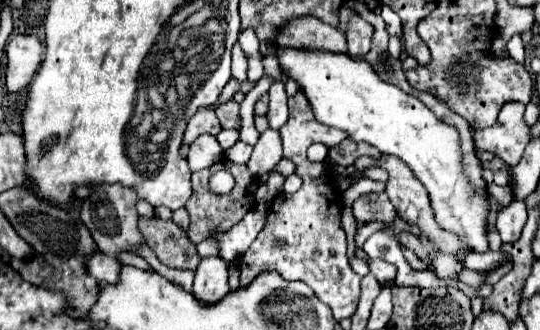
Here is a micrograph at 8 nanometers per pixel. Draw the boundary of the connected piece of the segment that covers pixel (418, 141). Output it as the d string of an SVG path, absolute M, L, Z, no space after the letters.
M277 48L277 58L283 78L299 84L299 90L307 96L317 122L347 132L349 140L357 144L367 142L375 146L383 156L391 154L401 158L425 184L441 228L459 234L475 252L489 252L485 236L489 194L473 192L467 182L461 170L461 148L455 128L437 120L415 96L383 82L367 60L307 48Z

